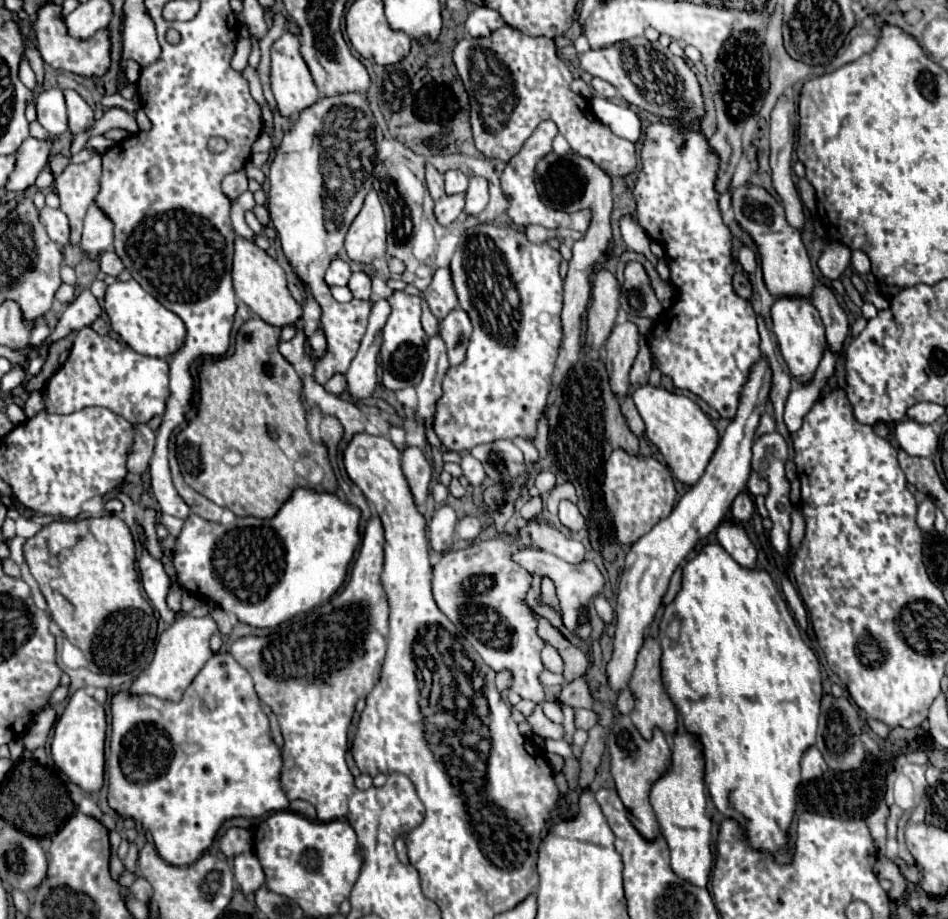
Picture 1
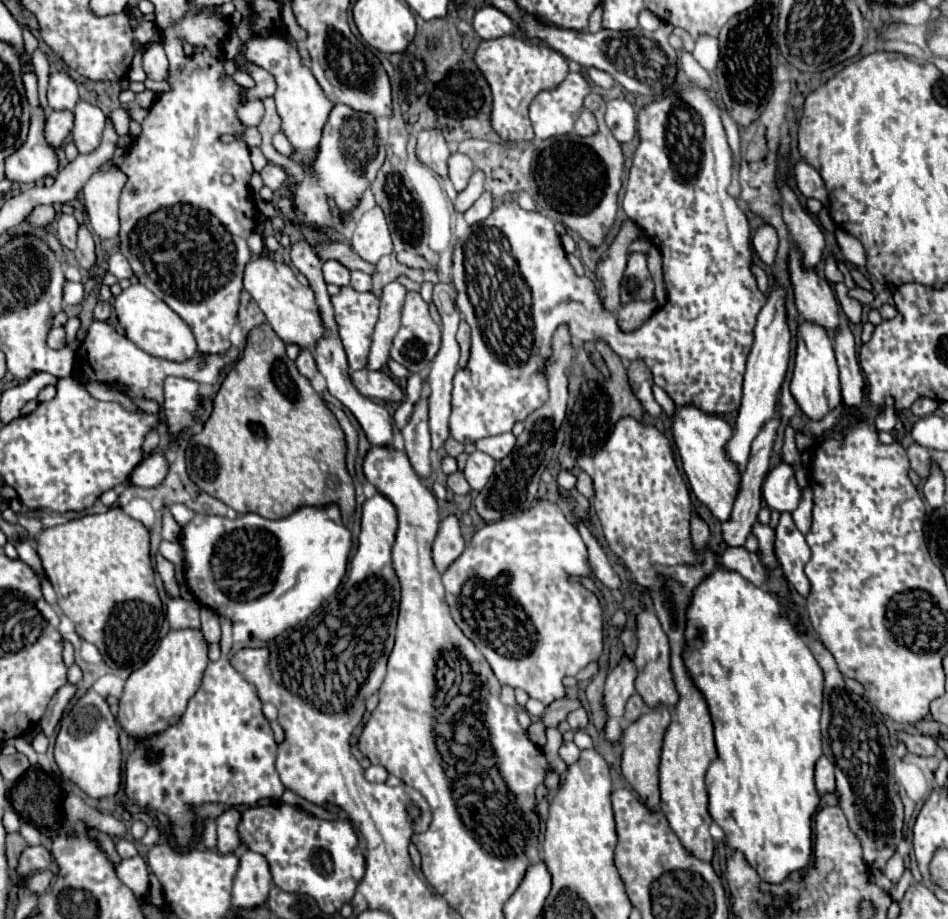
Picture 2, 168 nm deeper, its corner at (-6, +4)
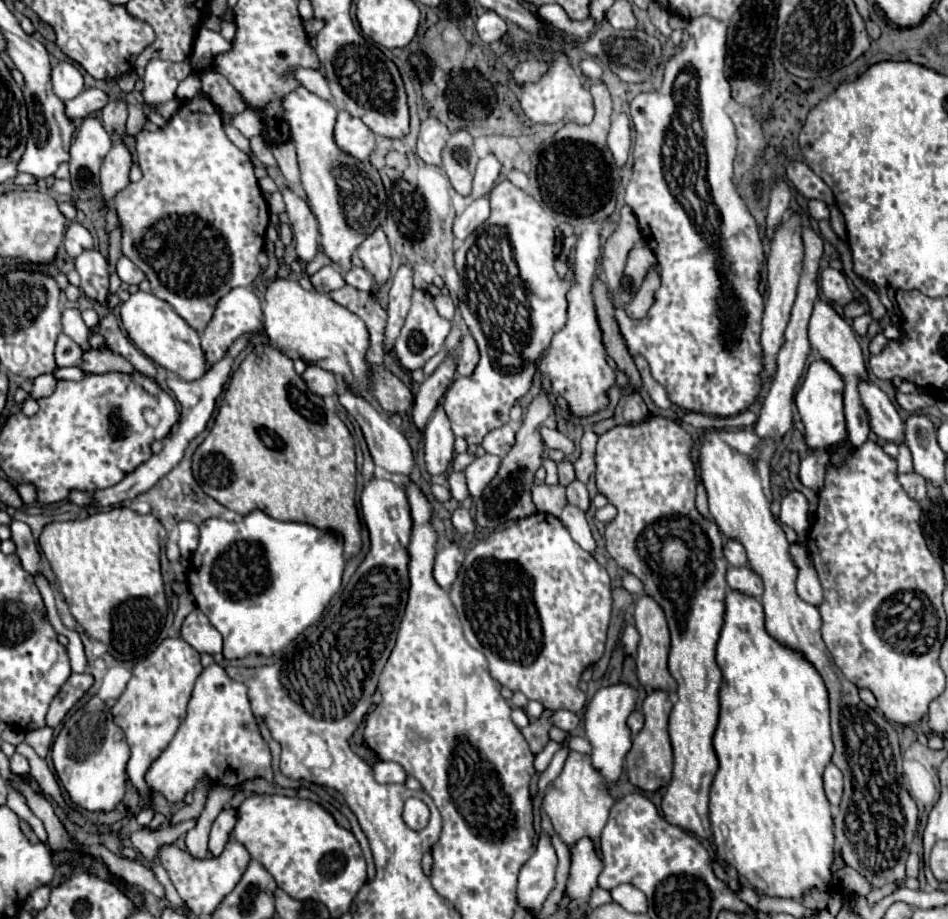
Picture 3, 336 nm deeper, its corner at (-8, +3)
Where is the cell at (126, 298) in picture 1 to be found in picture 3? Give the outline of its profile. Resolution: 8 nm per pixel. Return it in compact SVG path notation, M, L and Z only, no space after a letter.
M138 290L130 294L130 298L120 306L120 318L124 330L128 332L128 338L156 364L164 366L166 370L178 374L188 382L204 376L206 364L200 348L200 336L170 308L170 304L150 292Z

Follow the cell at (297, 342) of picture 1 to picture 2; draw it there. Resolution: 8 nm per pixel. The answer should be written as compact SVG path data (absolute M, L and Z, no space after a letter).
M304 349L300 351L300 357L296 359L296 365L298 365L298 371L306 377L306 379L312 379L318 369L316 369L316 361L314 361L314 353L310 349Z

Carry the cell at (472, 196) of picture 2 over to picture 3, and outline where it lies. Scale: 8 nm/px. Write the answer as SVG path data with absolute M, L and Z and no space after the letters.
M488 154L486 158L482 158L482 160L478 162L470 198L476 200L476 198L482 198L482 196L488 196L490 190L496 186L498 176L500 176L500 162L498 162L492 154Z

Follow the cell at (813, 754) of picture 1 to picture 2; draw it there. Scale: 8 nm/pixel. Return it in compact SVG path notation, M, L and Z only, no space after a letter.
M820 757L820 761L816 763L816 789L820 795L836 791L834 765L826 757Z

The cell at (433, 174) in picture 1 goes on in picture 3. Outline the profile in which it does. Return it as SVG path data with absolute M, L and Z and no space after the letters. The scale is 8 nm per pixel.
M434 118L424 120L418 134L418 156L426 164L442 166L442 148L446 146L448 138L450 138L450 132L442 122Z

